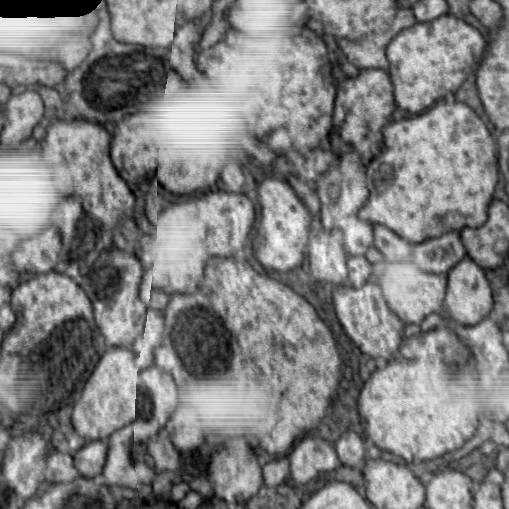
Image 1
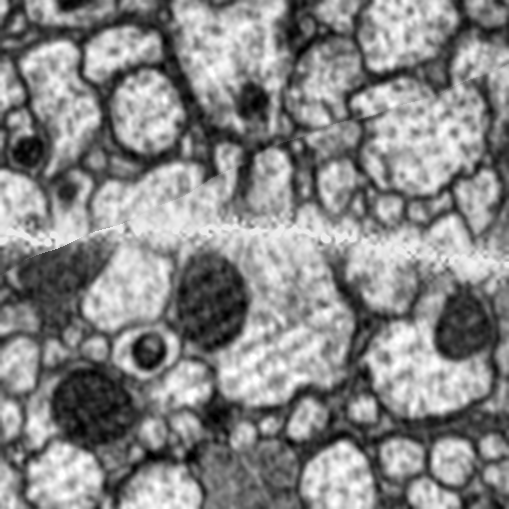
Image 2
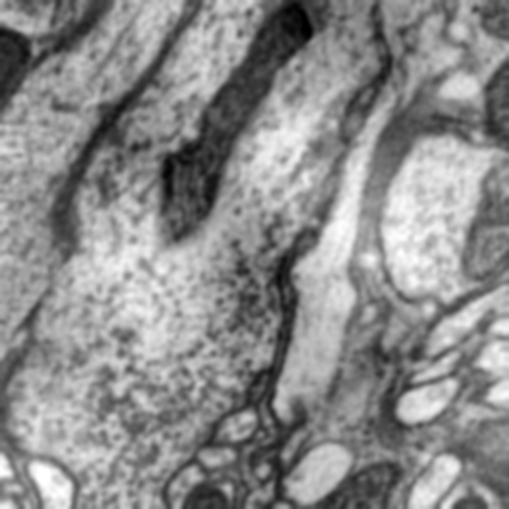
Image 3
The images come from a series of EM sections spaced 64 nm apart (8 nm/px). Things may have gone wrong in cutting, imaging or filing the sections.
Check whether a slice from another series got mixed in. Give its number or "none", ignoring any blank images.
3

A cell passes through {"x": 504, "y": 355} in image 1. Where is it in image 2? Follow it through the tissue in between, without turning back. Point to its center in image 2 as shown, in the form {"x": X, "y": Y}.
{"x": 508, "y": 350}

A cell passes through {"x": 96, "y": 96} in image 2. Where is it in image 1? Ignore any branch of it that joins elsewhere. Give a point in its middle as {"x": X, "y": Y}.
{"x": 77, "y": 151}

